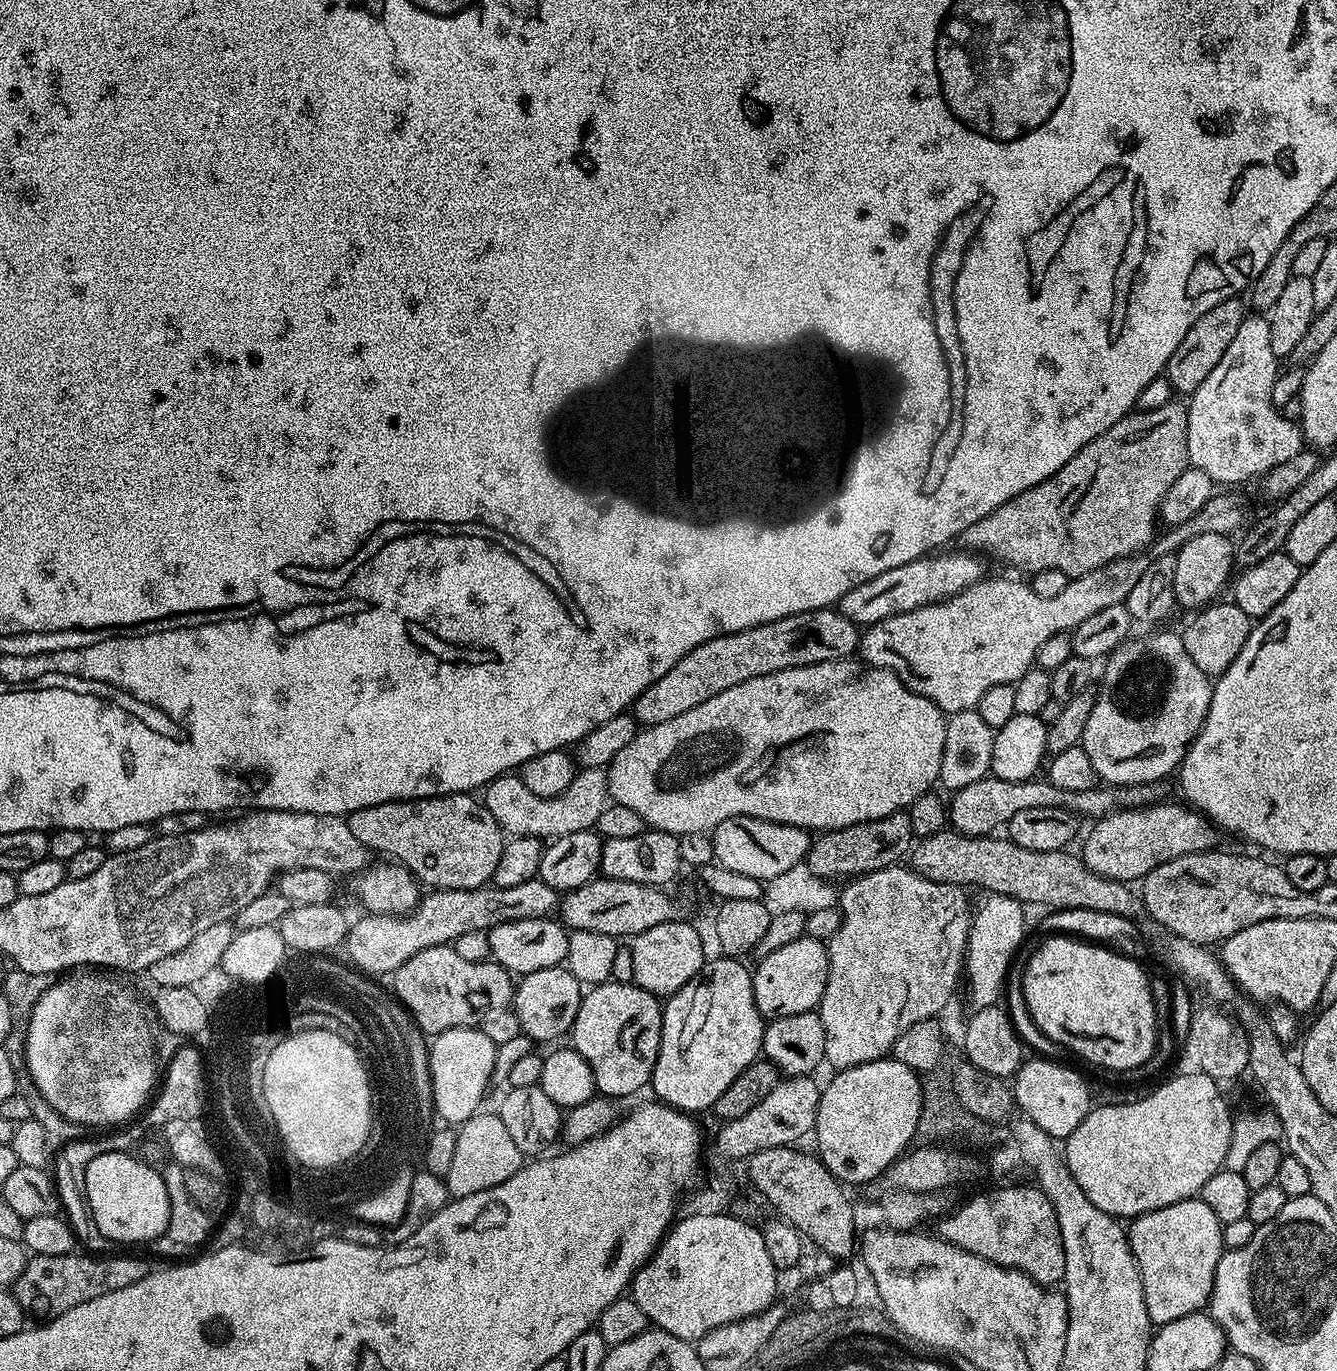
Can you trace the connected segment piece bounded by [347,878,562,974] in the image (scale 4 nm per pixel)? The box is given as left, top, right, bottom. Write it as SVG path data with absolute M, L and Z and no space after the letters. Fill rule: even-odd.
M534 879L519 886L497 888L485 886L474 890L432 890L421 899L415 912L407 918L395 916L361 915L361 920L348 929L347 940L374 942L378 948L386 948L386 974L395 973L414 954L427 948L439 948L453 943L460 935L470 931L487 932L489 928L502 922L519 920L542 920L557 911L562 899L561 893L554 891L546 882Z

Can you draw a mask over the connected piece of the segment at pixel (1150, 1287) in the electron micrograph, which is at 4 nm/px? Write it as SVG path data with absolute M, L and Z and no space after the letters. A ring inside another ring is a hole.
M1183 1200L1147 1212L1135 1217L1126 1231L1140 1267L1146 1310L1153 1325L1174 1322L1174 1318L1201 1311L1211 1301L1218 1262L1226 1249L1222 1242L1222 1225L1204 1200Z

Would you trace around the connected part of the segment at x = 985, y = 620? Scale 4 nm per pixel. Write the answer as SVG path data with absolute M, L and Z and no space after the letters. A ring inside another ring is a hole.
M1213 494L1206 502L1206 506L1202 506L1202 510L1198 510L1198 514L1190 518L1190 522L1173 524L1167 529L1168 533L1165 536L1157 535L1150 545L1150 551L1123 556L1114 562L1108 562L1106 566L1098 566L1098 570L1090 570L1090 574L1071 577L1066 590L1062 590L1062 594L1057 594L1054 598L1038 598L1031 583L1025 581L1023 584L1020 580L985 578L980 583L949 596L947 600L937 600L936 603L927 604L918 610L910 610L906 614L894 614L882 622L867 625L860 637L859 655L865 664L895 672L897 678L911 692L930 698L945 714L970 711L975 709L978 698L982 698L982 694L986 694L990 686L1015 684L1018 678L1022 678L1022 674L1026 674L1026 670L1033 668L1038 646L1042 646L1046 638L1054 638L1054 634L1068 632L1078 627L1082 622L1086 622L1086 618L1107 610L1109 606L1118 606L1127 602L1130 598L1130 590L1134 590L1134 585L1142 579L1142 574L1146 574L1154 557L1175 556L1181 546L1198 534L1227 536L1239 533L1245 524L1244 508L1234 497Z

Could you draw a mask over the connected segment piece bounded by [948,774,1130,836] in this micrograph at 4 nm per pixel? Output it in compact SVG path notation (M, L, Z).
M989 774L983 780L973 782L970 786L951 793L948 818L951 827L955 831L961 832L963 836L992 836L995 828L1003 829L1008 820L1014 818L1014 814L1018 814L1018 810L1034 810L1038 806L1050 806L1075 812L1080 818L1084 818L1084 816L1099 818L1129 807L1128 792L1129 789L1124 786L1097 786L1090 790L1062 790L1051 784L1046 778L1010 782Z

